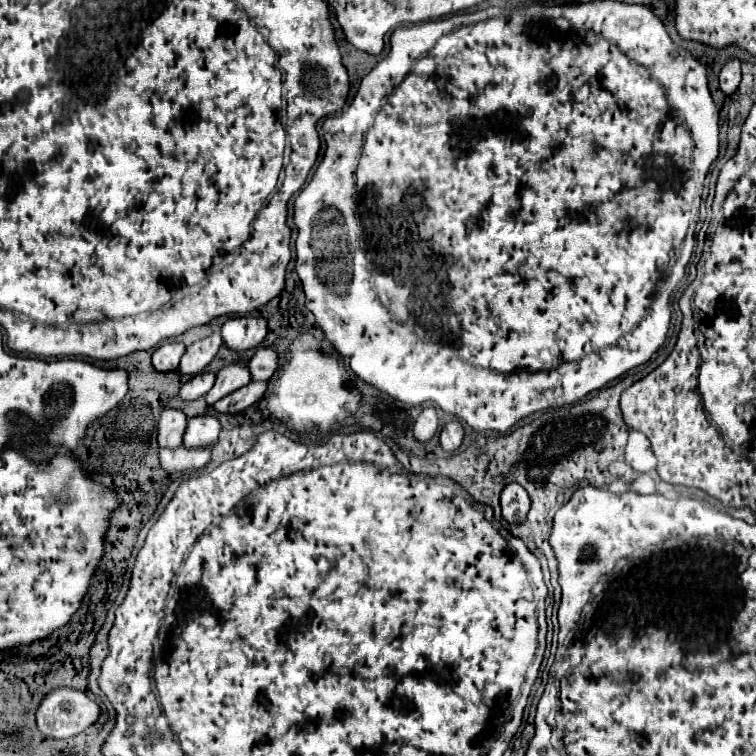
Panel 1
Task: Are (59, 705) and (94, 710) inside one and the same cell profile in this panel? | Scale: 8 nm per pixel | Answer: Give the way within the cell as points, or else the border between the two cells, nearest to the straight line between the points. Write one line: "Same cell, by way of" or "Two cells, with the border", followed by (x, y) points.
Same cell, by way of (77, 707)

